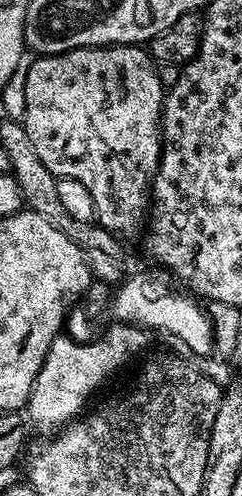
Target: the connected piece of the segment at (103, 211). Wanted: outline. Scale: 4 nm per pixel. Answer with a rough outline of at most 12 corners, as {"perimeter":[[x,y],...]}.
{"perimeter":[[148,49],[32,59],[23,125],[98,226],[142,233],[161,163]]}

